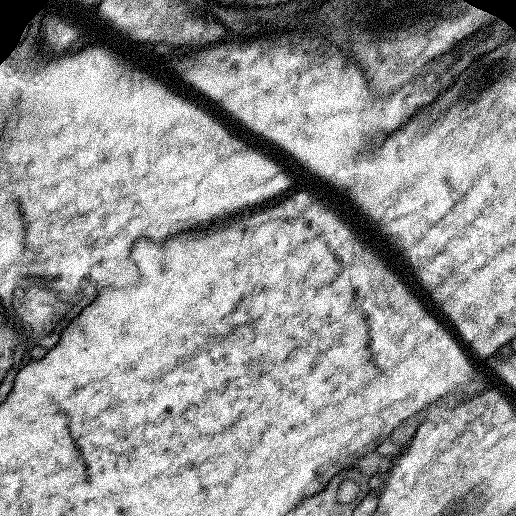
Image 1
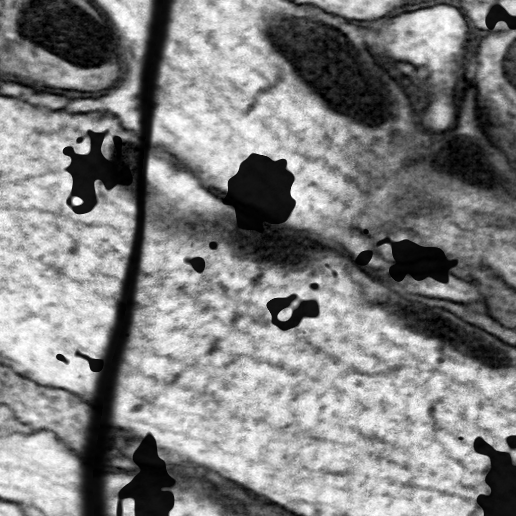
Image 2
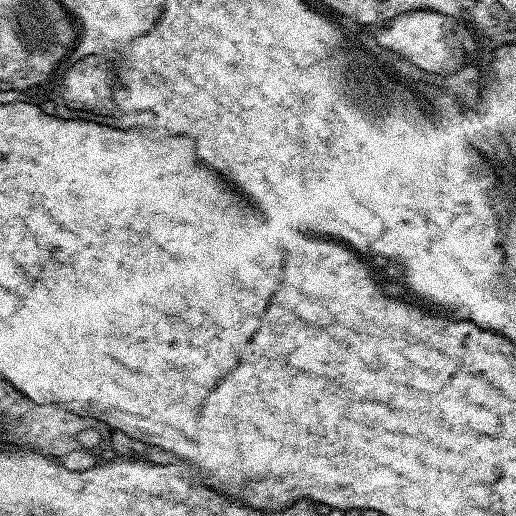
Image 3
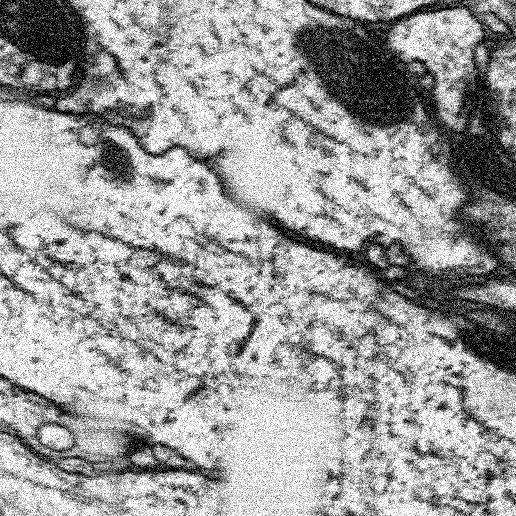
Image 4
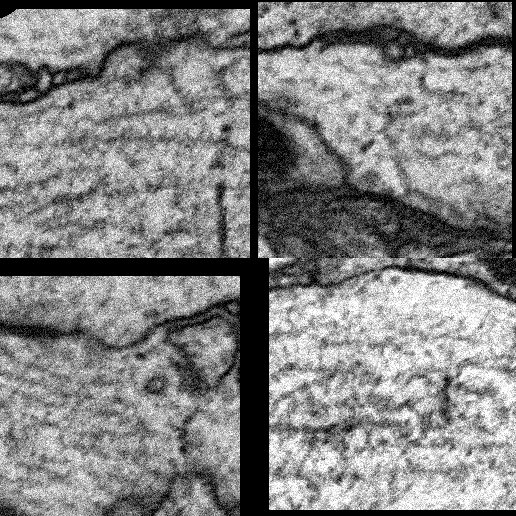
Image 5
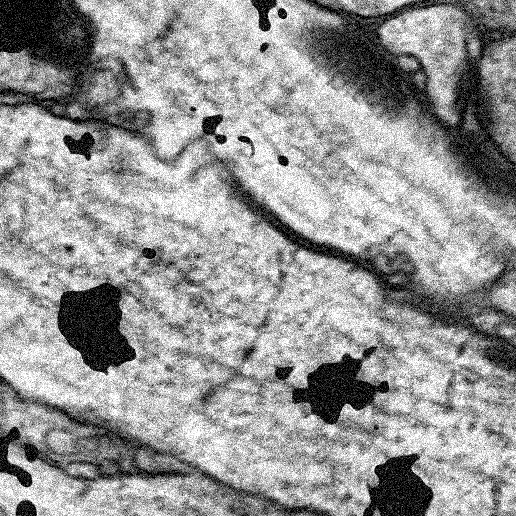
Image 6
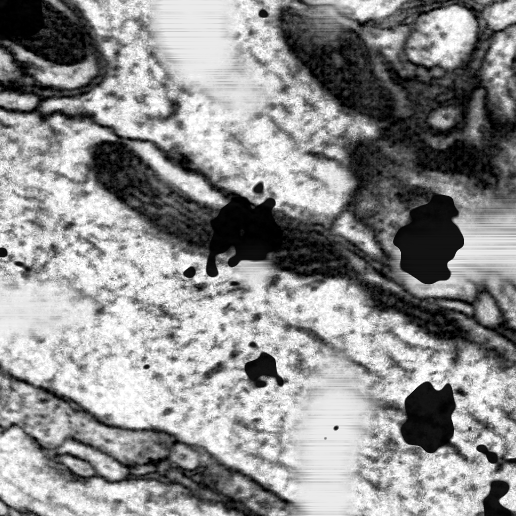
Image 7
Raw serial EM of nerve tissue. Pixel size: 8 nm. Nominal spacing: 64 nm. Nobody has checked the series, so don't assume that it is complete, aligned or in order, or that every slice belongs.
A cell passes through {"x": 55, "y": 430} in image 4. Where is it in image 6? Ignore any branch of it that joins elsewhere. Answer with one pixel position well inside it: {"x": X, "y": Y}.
{"x": 61, "y": 442}

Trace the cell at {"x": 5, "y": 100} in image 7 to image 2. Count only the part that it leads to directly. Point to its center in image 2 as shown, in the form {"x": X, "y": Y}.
{"x": 46, "y": 101}

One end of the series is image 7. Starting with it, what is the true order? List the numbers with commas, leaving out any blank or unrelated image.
7, 2, 4, 6, 1, 3, 5

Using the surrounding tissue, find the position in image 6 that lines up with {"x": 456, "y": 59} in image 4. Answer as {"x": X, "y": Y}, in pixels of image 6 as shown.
{"x": 449, "y": 54}

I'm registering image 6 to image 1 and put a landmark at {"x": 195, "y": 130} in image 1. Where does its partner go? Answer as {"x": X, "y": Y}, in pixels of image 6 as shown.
{"x": 311, "y": 131}

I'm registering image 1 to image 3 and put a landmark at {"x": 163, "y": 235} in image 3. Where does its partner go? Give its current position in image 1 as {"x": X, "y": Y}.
{"x": 210, "y": 310}

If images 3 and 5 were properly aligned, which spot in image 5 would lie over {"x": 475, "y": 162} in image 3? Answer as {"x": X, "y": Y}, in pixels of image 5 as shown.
{"x": 375, "y": 186}

